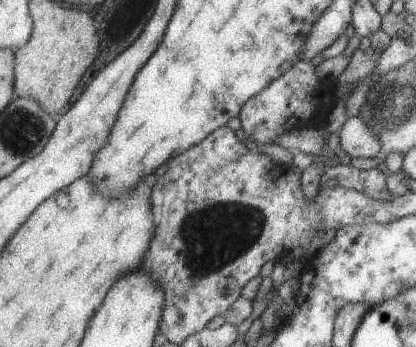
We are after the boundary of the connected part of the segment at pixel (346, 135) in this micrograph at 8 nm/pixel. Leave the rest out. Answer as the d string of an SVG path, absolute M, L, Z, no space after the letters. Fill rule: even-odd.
M348 117L341 127L339 143L347 157L380 157L379 138L370 132L364 121L358 117Z

